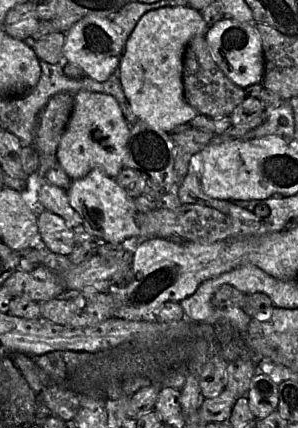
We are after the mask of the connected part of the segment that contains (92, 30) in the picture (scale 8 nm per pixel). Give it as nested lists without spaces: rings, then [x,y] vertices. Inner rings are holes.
[[[85,16],[65,32],[64,65],[68,62],[80,67],[84,74],[93,80],[106,81],[119,66],[122,53],[123,46],[117,33],[117,26],[110,18]]]

